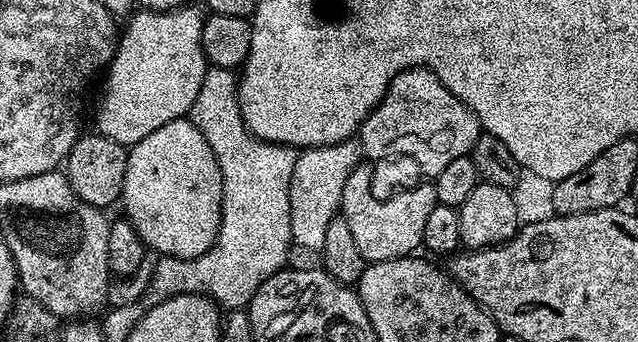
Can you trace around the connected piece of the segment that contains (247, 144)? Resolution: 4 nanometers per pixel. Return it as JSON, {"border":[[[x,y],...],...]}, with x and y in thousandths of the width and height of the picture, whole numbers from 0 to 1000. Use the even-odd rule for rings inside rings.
{"border":[[[328,193],[326,211],[317,225],[317,260],[310,260],[310,284],[304,284],[298,327],[301,363],[310,389],[317,389],[317,401],[323,401],[323,424],[335,436],[335,459],[348,506],[348,646],[342,693],[332,725],[307,757],[246,754],[229,854],[234,889],[252,886],[274,863],[317,863],[346,901],[382,904],[418,816],[447,789],[451,731],[461,722],[456,687],[455,523],[467,442],[462,430],[445,430],[440,418],[418,418],[389,386],[370,281],[371,251],[373,219],[365,199]]]}

